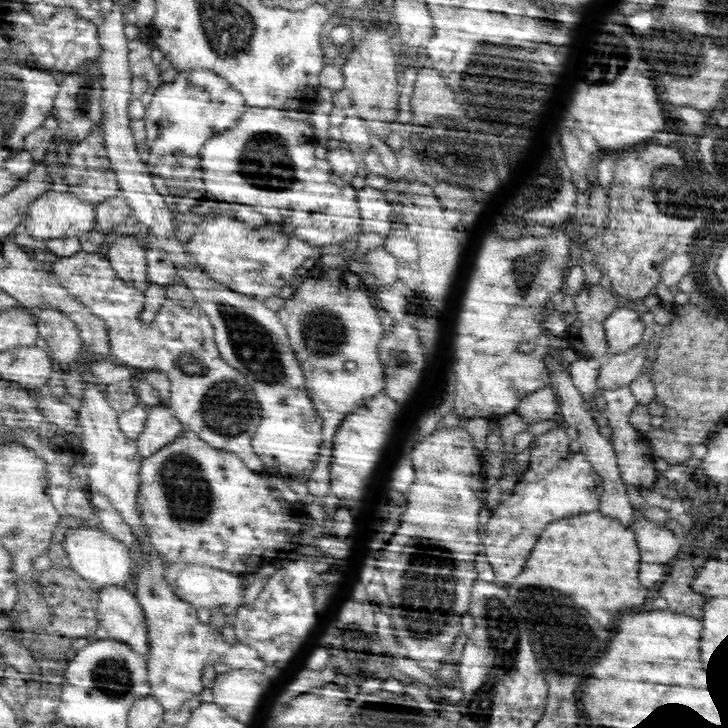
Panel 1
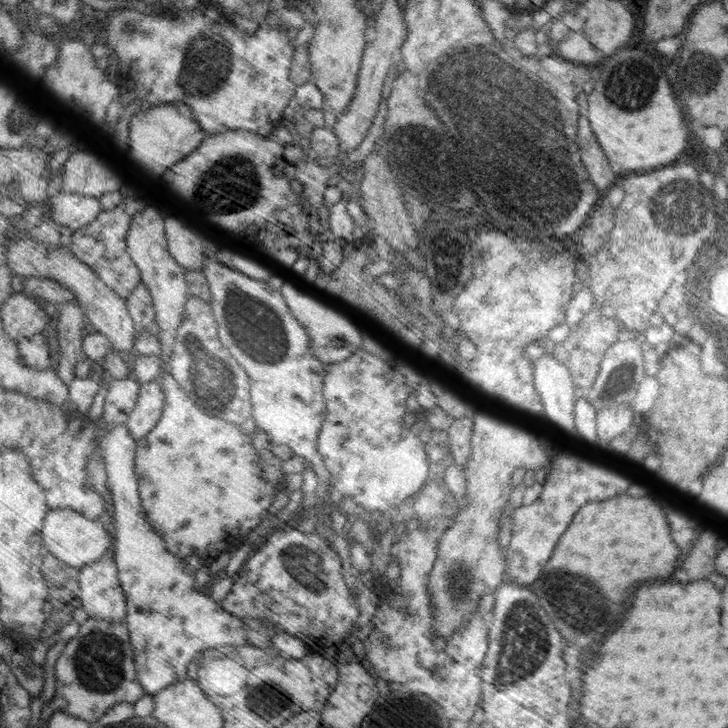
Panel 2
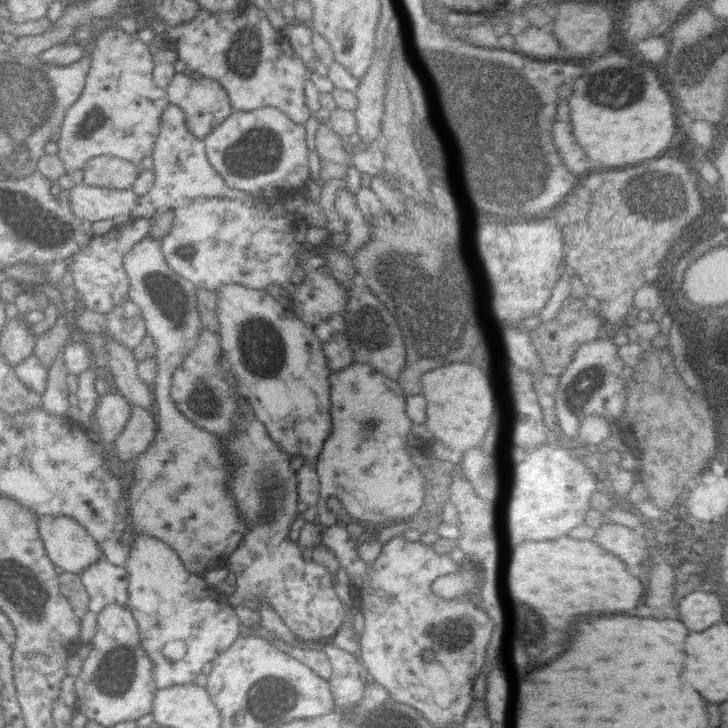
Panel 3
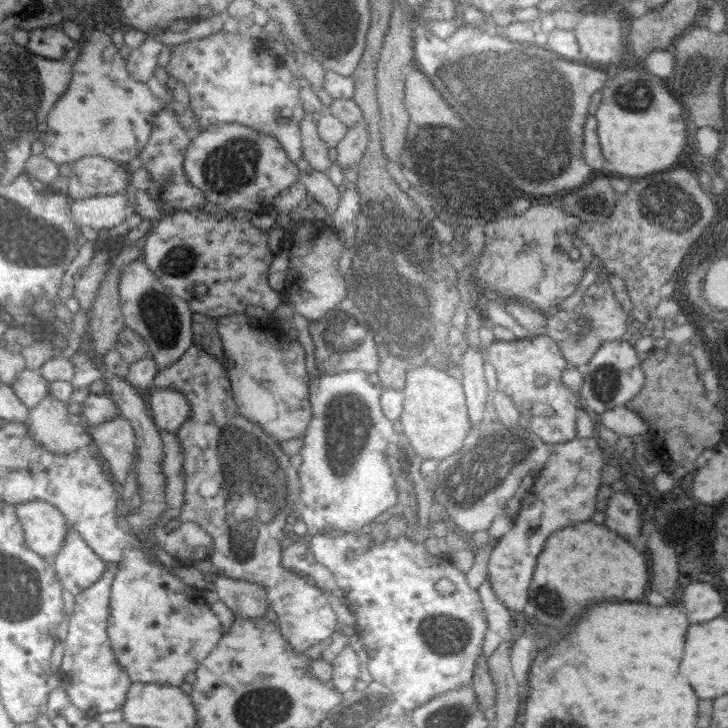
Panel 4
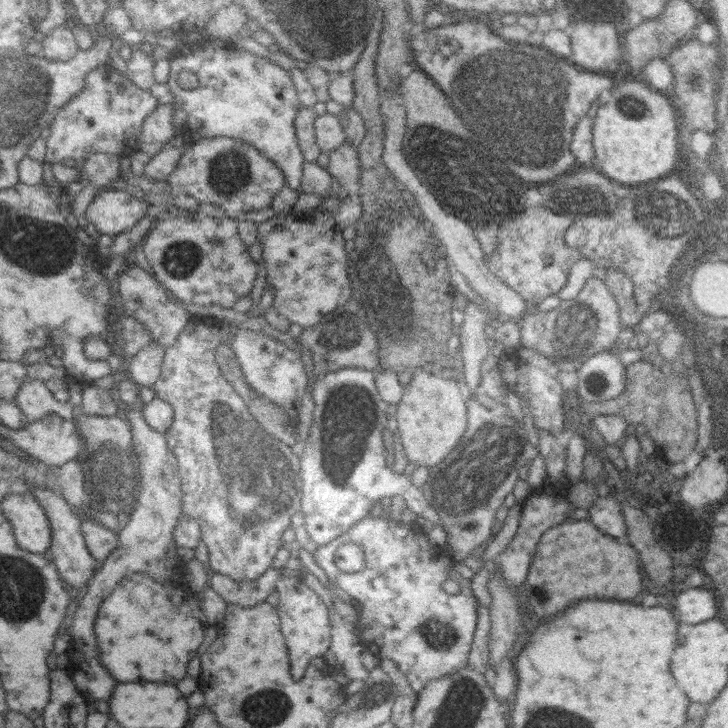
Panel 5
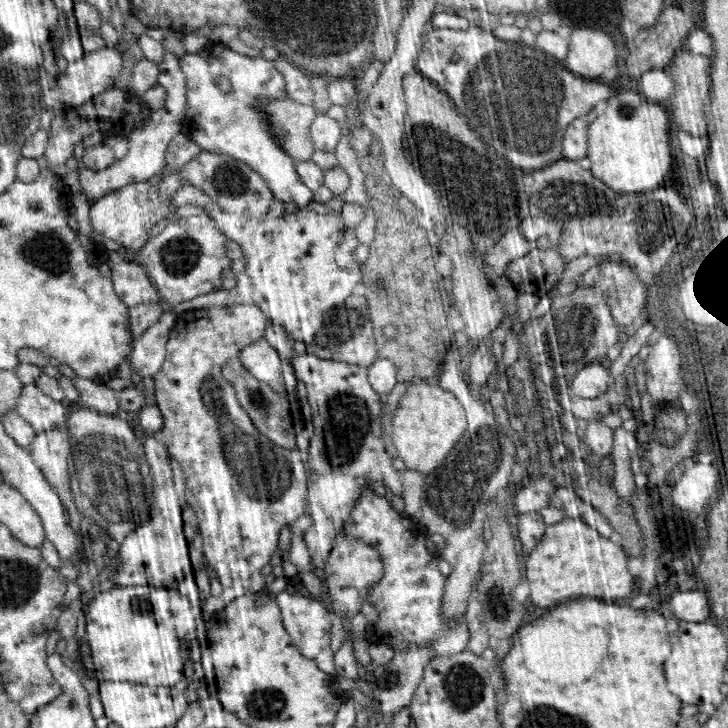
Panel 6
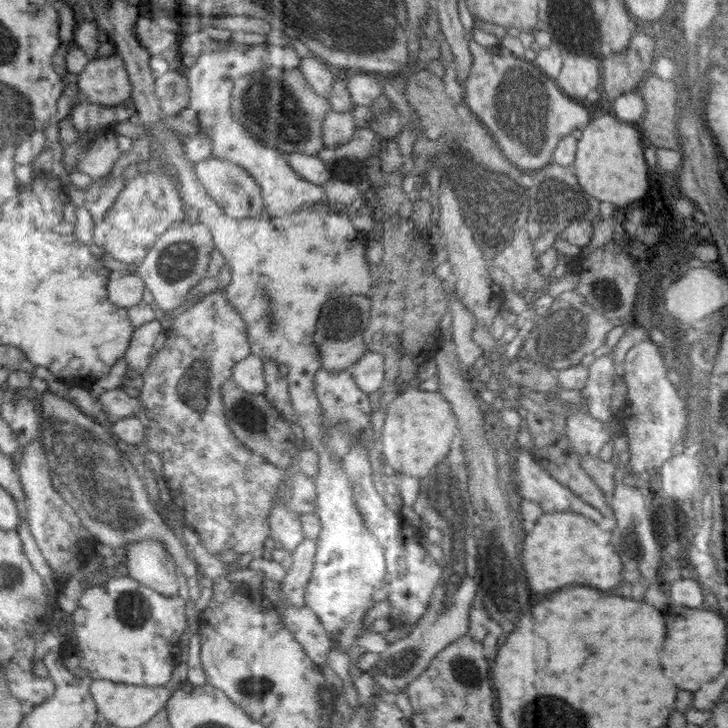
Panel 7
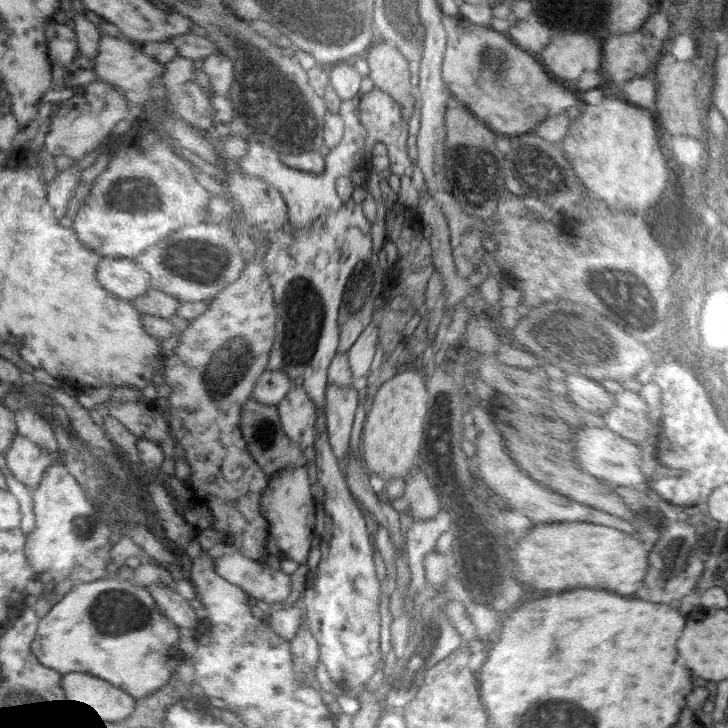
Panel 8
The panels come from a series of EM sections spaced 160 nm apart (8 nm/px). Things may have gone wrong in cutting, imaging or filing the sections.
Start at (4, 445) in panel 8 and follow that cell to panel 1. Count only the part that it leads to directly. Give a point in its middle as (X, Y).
(16, 329)

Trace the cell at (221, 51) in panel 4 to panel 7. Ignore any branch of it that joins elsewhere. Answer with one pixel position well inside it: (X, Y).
(212, 75)

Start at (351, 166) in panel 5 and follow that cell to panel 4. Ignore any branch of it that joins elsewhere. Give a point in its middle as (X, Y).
(350, 152)

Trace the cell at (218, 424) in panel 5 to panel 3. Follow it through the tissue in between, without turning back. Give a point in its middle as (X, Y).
(270, 569)

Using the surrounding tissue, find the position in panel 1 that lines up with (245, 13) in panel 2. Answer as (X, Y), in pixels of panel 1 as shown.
(268, 0)

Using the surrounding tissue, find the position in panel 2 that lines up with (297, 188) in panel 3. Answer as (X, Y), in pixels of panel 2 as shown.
(271, 220)

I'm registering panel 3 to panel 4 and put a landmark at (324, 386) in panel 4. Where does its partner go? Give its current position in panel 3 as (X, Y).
(343, 380)

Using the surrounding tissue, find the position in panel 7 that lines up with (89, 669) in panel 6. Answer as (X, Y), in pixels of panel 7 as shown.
(87, 669)

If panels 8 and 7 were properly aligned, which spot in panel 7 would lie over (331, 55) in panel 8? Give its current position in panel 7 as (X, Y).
(342, 59)

